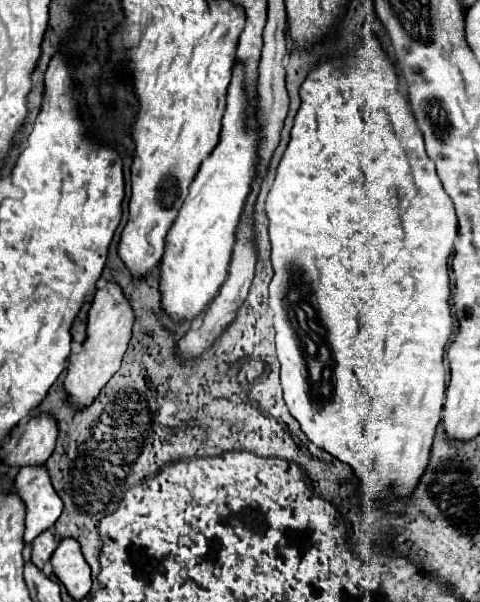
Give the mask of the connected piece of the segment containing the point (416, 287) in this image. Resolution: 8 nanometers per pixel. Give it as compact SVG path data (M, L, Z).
M364 38L354 54L346 60L324 62L312 70L300 88L300 110L294 118L290 144L280 160L274 186L266 200L266 212L270 220L272 240L272 266L274 278L270 282L270 308L274 312L276 328L276 350L282 364L280 384L284 390L284 402L290 414L300 424L302 432L322 450L348 464L360 478L360 496L364 512L378 506L386 506L394 500L406 504L418 478L424 474L430 462L430 446L440 422L444 392L446 392L446 370L444 370L444 346L452 334L452 310L450 310L450 278L448 278L448 256L454 250L458 236L458 222L452 200L444 192L436 174L434 162L430 162L422 132L408 110L408 102L398 92L398 76L392 62L384 54L378 40Z

